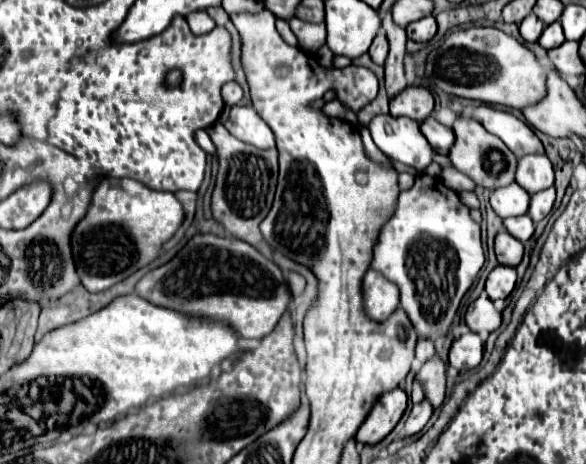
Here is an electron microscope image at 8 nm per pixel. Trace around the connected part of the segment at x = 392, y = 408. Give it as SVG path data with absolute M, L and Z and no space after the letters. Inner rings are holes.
M396 387L392 391L386 391L382 397L376 399L372 405L366 421L360 425L356 439L360 443L374 445L380 439L384 439L400 421L404 409L406 409L406 391L402 387Z

